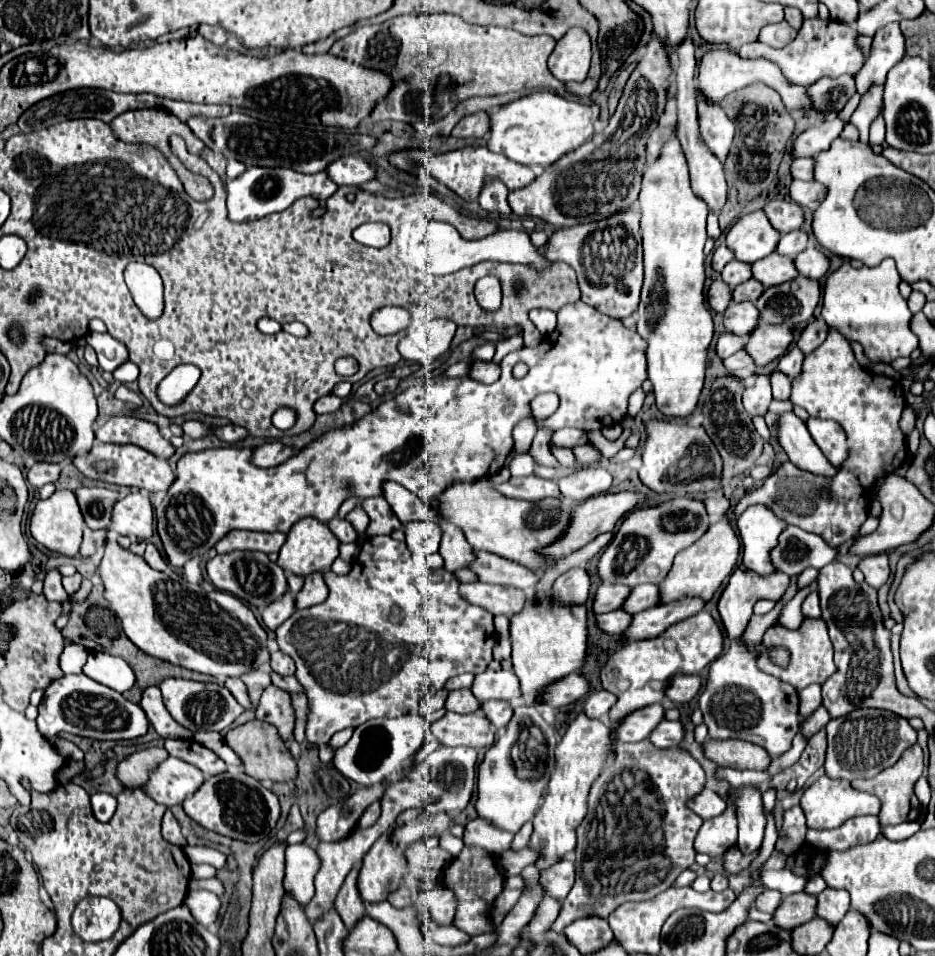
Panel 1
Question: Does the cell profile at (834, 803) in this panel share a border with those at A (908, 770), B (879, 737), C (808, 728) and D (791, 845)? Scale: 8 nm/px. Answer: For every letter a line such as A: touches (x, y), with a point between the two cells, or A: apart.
A: touches (869, 793)
B: touches (837, 778)
C: apart
D: touches (804, 815)

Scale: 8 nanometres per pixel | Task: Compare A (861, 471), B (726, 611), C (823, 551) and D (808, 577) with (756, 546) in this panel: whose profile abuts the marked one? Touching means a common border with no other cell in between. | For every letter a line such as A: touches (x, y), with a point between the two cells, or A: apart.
A: touches (769, 509)
B: touches (758, 572)
C: touches (774, 546)
D: apart

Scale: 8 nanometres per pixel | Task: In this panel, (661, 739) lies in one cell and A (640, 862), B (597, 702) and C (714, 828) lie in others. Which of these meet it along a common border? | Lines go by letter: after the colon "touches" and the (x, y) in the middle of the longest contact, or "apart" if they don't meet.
A: touches (659, 746)
B: apart
C: apart

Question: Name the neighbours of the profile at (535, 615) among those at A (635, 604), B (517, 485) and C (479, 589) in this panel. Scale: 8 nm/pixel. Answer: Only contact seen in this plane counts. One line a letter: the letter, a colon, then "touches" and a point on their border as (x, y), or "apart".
A: apart
B: apart
C: touches (522, 607)

